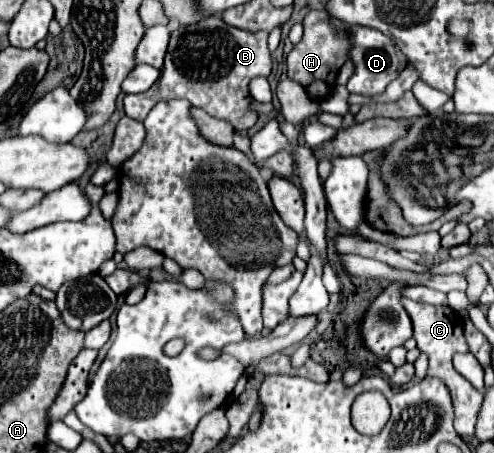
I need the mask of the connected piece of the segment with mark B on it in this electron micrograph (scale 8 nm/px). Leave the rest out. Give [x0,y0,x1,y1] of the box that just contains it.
[123,16,271,130]

